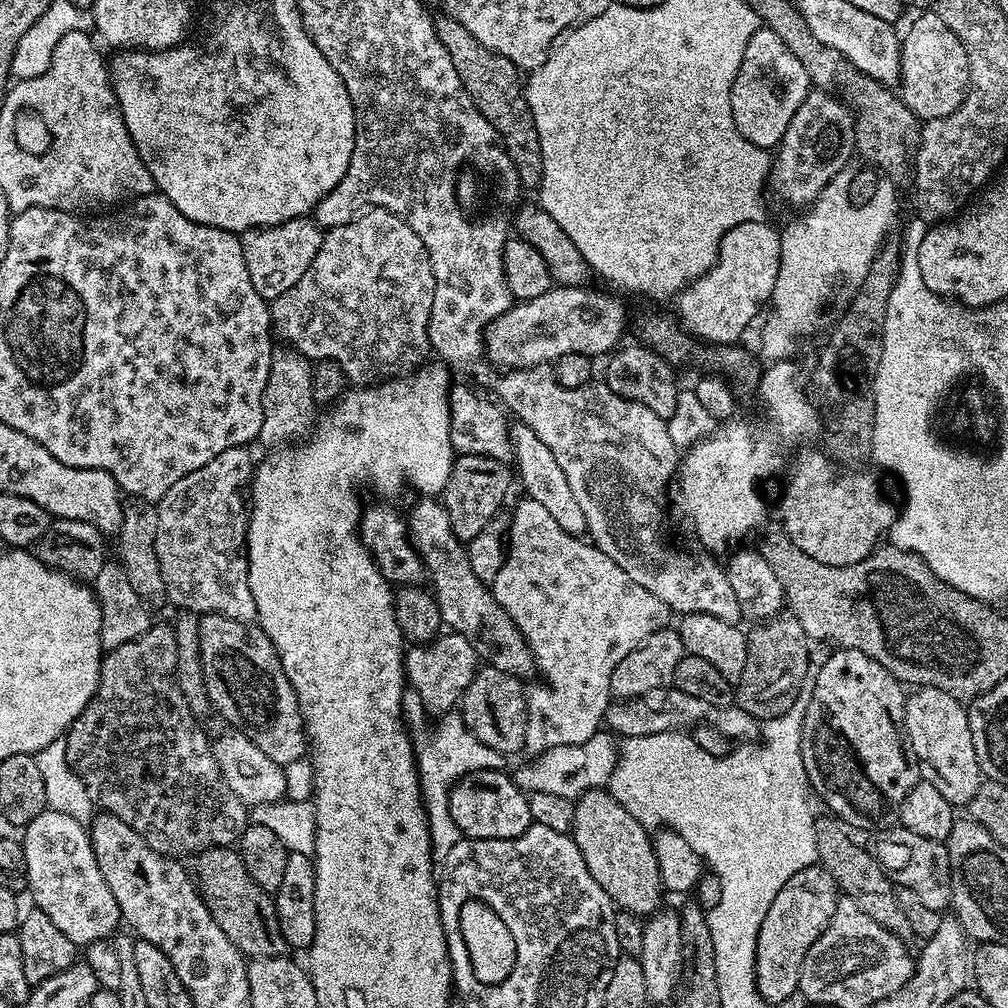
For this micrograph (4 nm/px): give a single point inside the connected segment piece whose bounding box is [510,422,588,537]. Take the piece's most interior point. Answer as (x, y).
(543, 480)

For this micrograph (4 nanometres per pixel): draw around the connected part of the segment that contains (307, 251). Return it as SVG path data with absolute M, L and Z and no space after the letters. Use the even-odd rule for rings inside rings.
M299 216L290 222L275 224L273 228L250 228L240 236L242 258L246 258L246 270L250 270L250 282L254 282L254 290L266 301L277 300L306 270L310 270L310 262L318 254L324 241L325 229L315 219Z

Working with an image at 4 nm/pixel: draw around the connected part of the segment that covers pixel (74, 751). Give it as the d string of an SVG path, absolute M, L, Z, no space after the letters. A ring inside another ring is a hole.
M153 623L152 627L146 629L142 634L138 634L138 638L111 649L103 657L100 665L100 681L95 694L90 698L90 702L82 710L78 719L68 727L63 742L70 768L84 783L85 790L103 811L122 818L122 822L126 822L126 826L130 826L130 830L138 830L138 834L142 834L146 846L150 846L150 850L154 850L160 856L184 858L187 852L198 854L206 848L226 848L235 845L239 841L245 824L249 823L249 809L238 798L238 794L234 794L234 790L230 790L230 786L226 786L218 762L212 753L212 740L200 729L201 721L190 710L190 706L186 706L186 698L178 686L177 670L178 642L174 642L174 627L171 623Z

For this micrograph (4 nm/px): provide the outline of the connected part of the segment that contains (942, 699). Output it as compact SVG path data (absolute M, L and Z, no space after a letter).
M917 687L916 692L904 701L904 730L912 753L920 764L923 780L935 786L954 806L967 806L978 786L982 783L982 773L978 754L974 754L974 738L970 734L967 707L950 694L937 688Z

